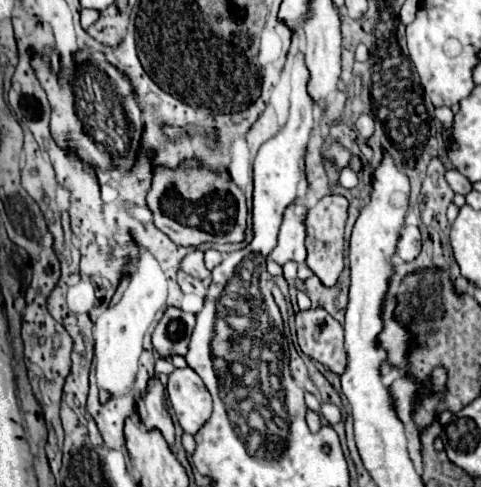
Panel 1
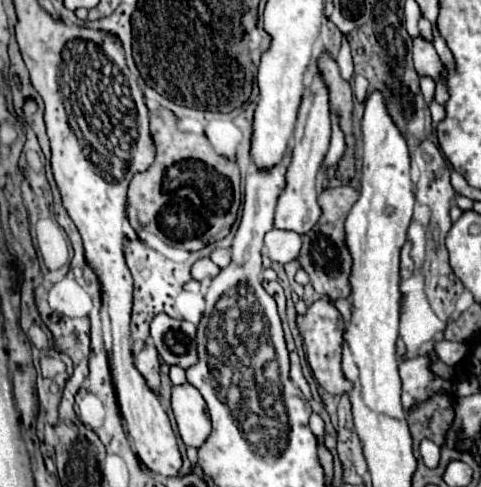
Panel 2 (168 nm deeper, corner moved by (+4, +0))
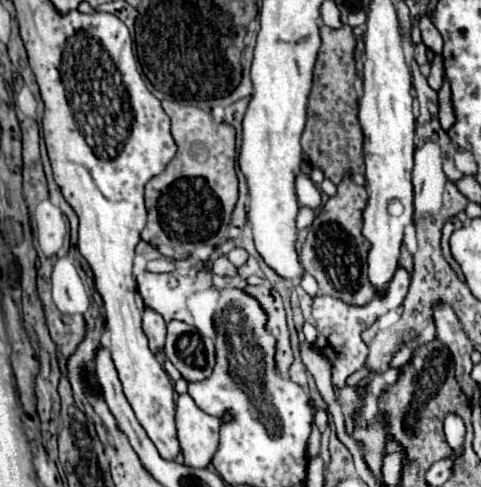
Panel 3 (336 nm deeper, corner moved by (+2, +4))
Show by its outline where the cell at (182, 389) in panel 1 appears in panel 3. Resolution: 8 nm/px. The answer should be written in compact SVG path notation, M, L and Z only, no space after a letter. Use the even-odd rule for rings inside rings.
M180 394L176 402L178 440L184 454L184 464L206 468L218 448L220 420L204 414L190 394Z

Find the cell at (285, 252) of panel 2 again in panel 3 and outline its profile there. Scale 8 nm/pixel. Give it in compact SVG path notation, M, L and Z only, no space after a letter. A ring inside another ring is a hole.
M302 208L302 210L298 212L298 216L296 216L296 228L298 228L298 230L304 230L304 228L308 228L312 222L314 222L314 212L312 212L310 208Z

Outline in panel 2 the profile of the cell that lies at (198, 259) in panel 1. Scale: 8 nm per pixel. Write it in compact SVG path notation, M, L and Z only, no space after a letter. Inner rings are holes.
M202 258L198 260L194 266L192 266L192 276L198 280L198 282L208 282L212 280L214 276L220 274L220 266L216 266L210 258Z

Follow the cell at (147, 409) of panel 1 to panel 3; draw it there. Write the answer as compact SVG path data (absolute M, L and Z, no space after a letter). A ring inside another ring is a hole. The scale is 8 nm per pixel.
M146 310L142 316L142 330L148 338L150 350L156 354L164 348L164 340L166 340L166 322L164 318L154 312L154 310Z

